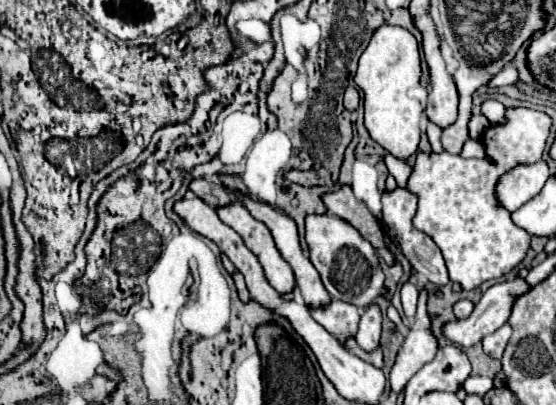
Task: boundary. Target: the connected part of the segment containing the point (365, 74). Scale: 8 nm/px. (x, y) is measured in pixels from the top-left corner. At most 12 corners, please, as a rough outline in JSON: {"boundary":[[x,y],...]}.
{"boundary":[[400,26],[378,28],[354,82],[364,124],[396,158],[422,134],[420,52]]}

